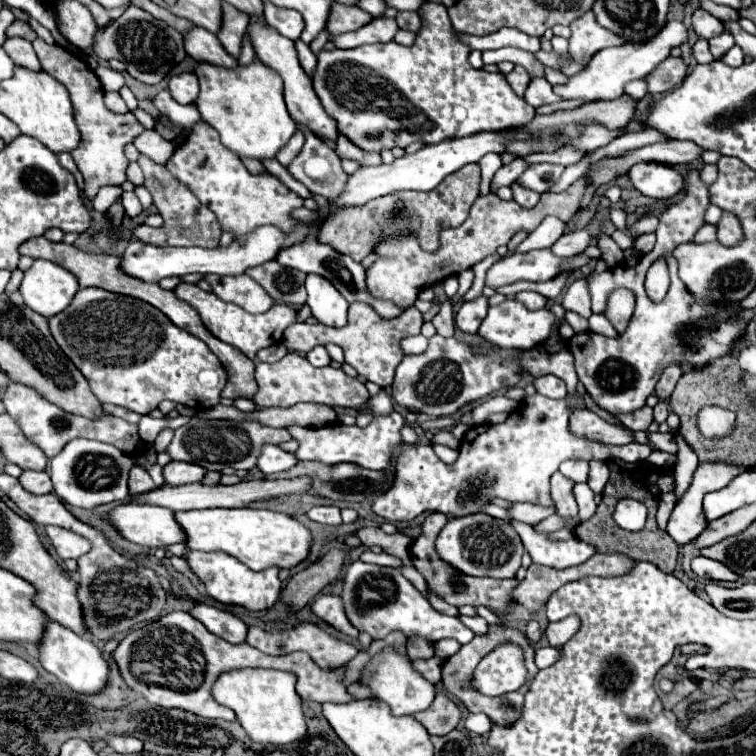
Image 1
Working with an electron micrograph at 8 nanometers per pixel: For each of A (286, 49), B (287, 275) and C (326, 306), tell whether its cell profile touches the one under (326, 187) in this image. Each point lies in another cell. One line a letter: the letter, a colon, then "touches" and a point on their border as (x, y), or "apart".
A: touches (311, 130)
B: apart
C: apart

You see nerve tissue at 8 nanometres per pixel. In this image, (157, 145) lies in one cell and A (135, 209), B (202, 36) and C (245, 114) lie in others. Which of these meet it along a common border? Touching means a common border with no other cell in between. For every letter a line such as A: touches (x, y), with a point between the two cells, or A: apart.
A: apart
B: apart
C: apart

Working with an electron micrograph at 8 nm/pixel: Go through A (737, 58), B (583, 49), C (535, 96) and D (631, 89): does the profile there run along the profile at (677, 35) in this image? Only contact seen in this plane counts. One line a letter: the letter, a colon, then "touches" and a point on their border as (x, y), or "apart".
A: apart
B: touches (606, 48)
C: touches (557, 93)
D: touches (631, 80)

